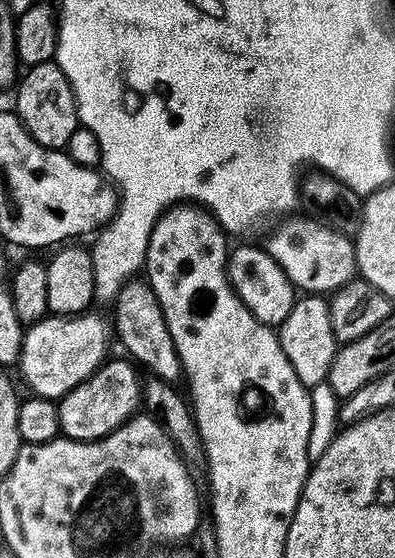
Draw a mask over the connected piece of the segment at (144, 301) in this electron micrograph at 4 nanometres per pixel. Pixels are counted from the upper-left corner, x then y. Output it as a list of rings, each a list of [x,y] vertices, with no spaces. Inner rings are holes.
[[[135,278],[123,284],[114,306],[112,324],[117,343],[119,340],[126,347],[125,355],[142,368],[146,367],[151,377],[162,380],[165,384],[177,385],[183,379],[180,354],[176,354],[176,342],[172,342],[172,334],[168,334],[168,322],[164,322],[160,302],[149,283],[145,279]]]

